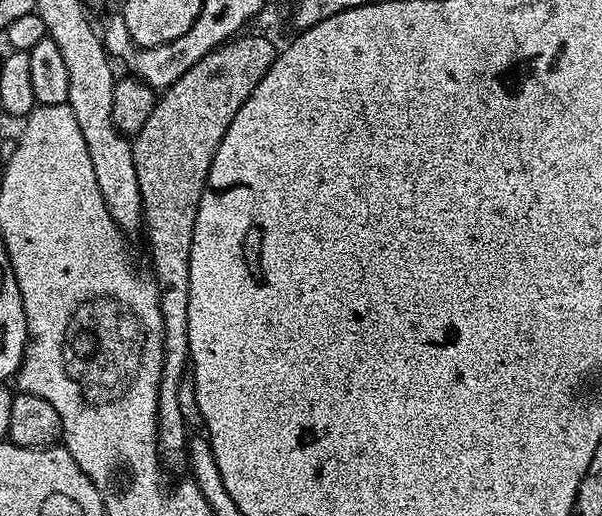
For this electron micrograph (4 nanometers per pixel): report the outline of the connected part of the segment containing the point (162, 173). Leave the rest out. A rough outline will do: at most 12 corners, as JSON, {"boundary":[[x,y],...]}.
{"boundary":[[237,35],[132,138],[164,324],[158,447],[188,461],[190,243],[214,151],[278,52]]}

